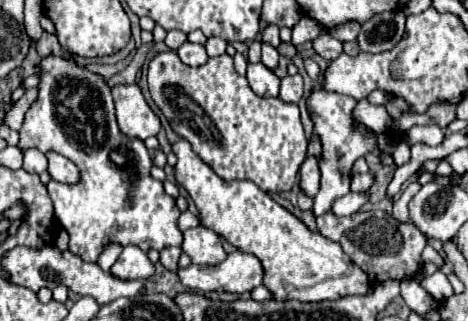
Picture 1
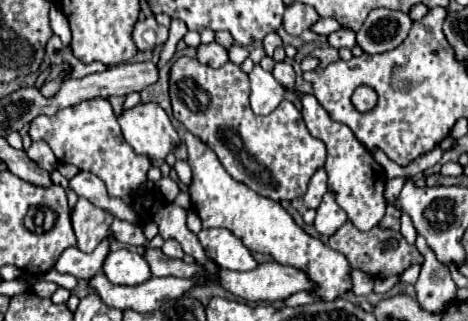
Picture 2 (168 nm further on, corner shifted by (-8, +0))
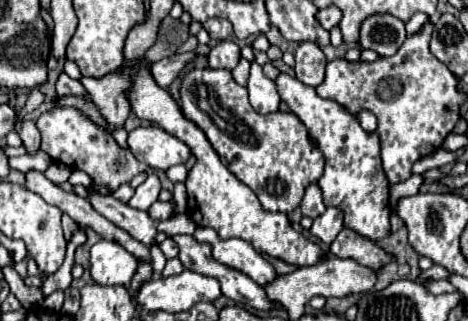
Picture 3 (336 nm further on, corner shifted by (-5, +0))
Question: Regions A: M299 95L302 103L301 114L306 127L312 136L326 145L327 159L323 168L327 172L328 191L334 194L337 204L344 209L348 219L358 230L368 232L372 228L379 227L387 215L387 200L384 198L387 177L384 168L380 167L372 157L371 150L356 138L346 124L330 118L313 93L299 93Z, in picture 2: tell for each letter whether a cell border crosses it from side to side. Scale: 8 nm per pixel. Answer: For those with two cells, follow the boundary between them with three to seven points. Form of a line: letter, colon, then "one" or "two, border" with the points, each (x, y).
A: one

